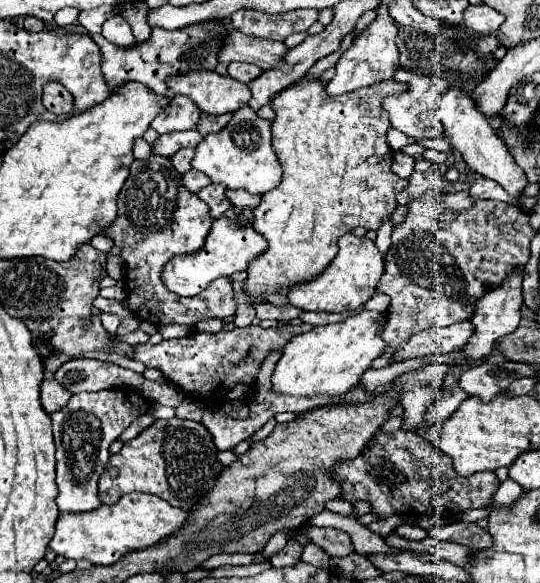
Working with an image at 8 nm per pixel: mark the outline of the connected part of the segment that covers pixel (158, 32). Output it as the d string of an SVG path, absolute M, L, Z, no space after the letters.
M204 21L196 25L188 25L186 29L166 31L160 27L152 29L152 35L146 43L140 43L132 49L118 49L104 37L92 37L102 49L102 73L110 89L120 87L128 81L140 81L148 85L152 91L166 95L166 79L172 75L184 75L190 71L214 71L218 65L218 53L224 47L226 37L232 33L230 21Z

